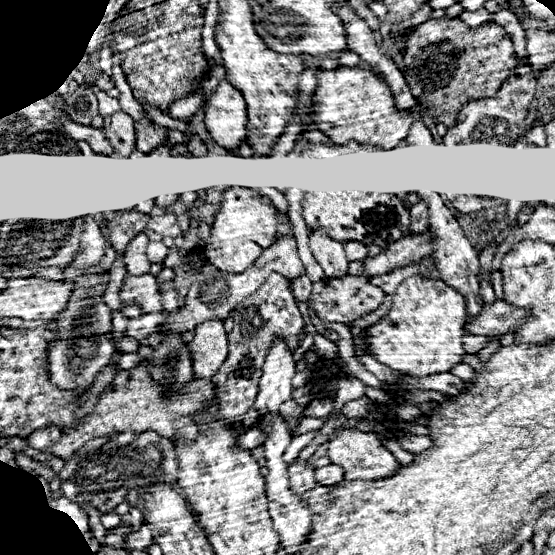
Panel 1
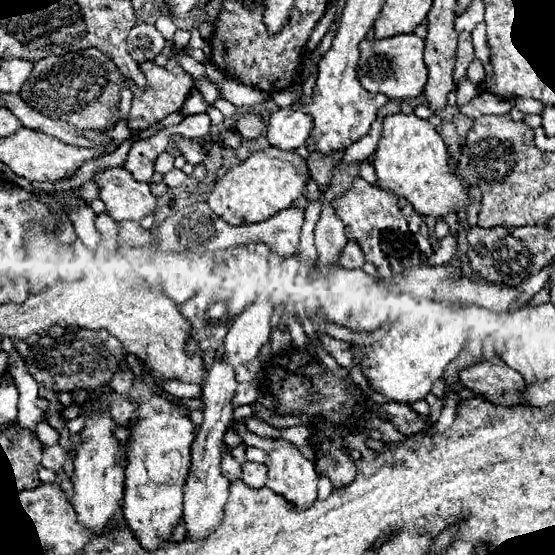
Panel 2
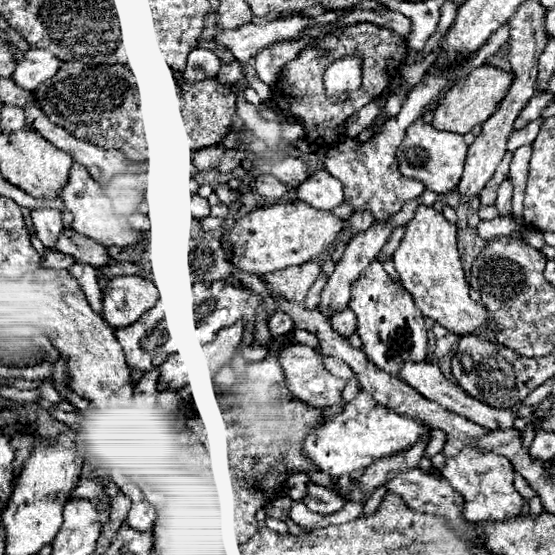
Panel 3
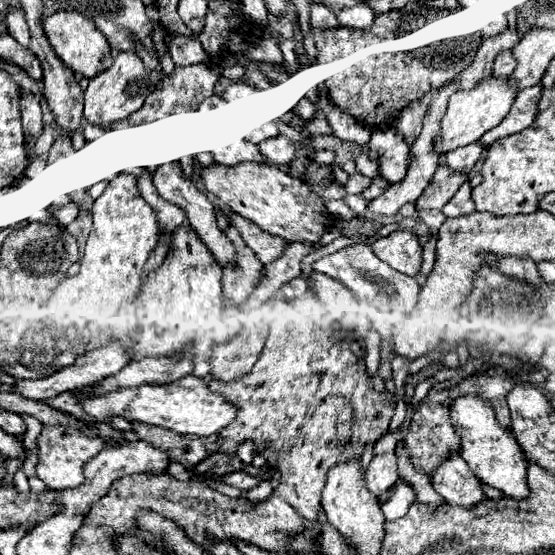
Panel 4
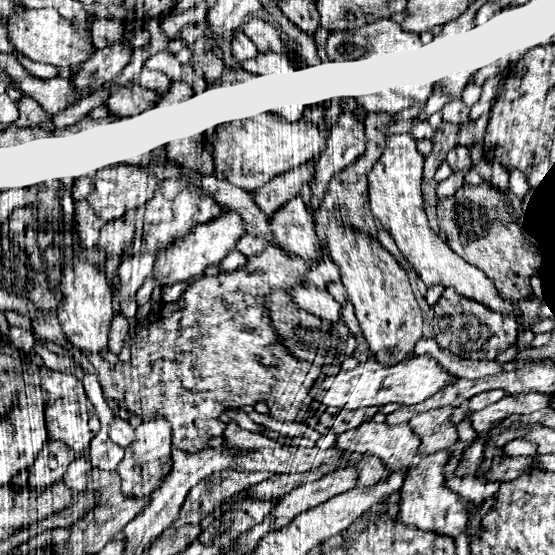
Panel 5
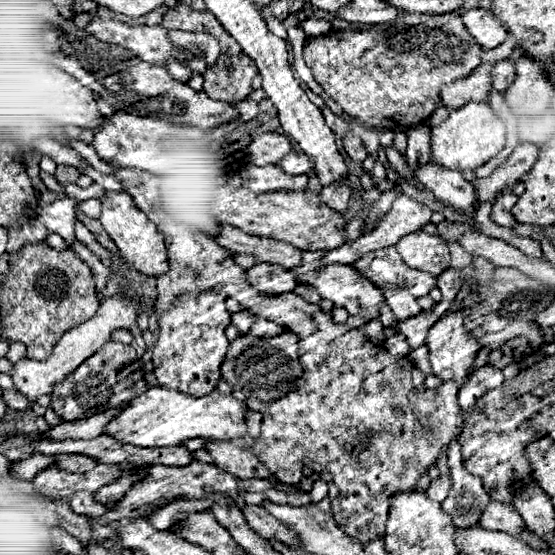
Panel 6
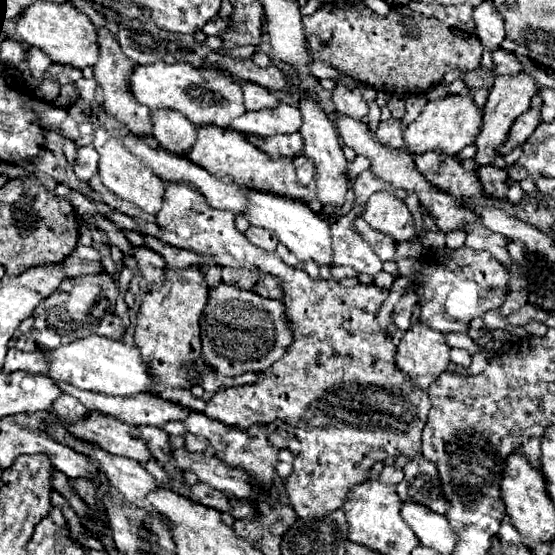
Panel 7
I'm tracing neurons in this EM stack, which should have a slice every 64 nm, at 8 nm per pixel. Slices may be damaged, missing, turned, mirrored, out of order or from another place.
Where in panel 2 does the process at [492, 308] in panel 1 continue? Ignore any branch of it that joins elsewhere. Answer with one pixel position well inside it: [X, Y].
[492, 380]

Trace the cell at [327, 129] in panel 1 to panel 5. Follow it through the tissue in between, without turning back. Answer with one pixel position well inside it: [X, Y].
[396, 200]

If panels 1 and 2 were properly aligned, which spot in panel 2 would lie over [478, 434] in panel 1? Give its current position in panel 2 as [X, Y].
[394, 486]

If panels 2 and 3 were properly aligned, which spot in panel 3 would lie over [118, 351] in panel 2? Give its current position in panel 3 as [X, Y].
[43, 354]

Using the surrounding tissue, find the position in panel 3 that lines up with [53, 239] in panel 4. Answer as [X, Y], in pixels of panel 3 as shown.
[495, 260]

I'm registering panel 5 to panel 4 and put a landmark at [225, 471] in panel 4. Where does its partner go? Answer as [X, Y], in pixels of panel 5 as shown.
[283, 427]

